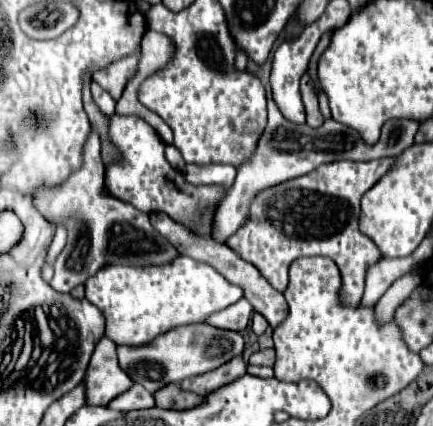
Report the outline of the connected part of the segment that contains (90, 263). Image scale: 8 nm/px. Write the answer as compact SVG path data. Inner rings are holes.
M89 137L83 149L83 167L61 187L39 189L35 193L35 205L47 221L57 223L61 219L69 229L67 245L55 261L55 277L51 281L51 287L61 293L69 293L73 287L83 285L105 265L165 265L181 255L173 243L167 243L161 233L155 233L147 213L101 193L105 167L101 163L99 147L99 137Z

